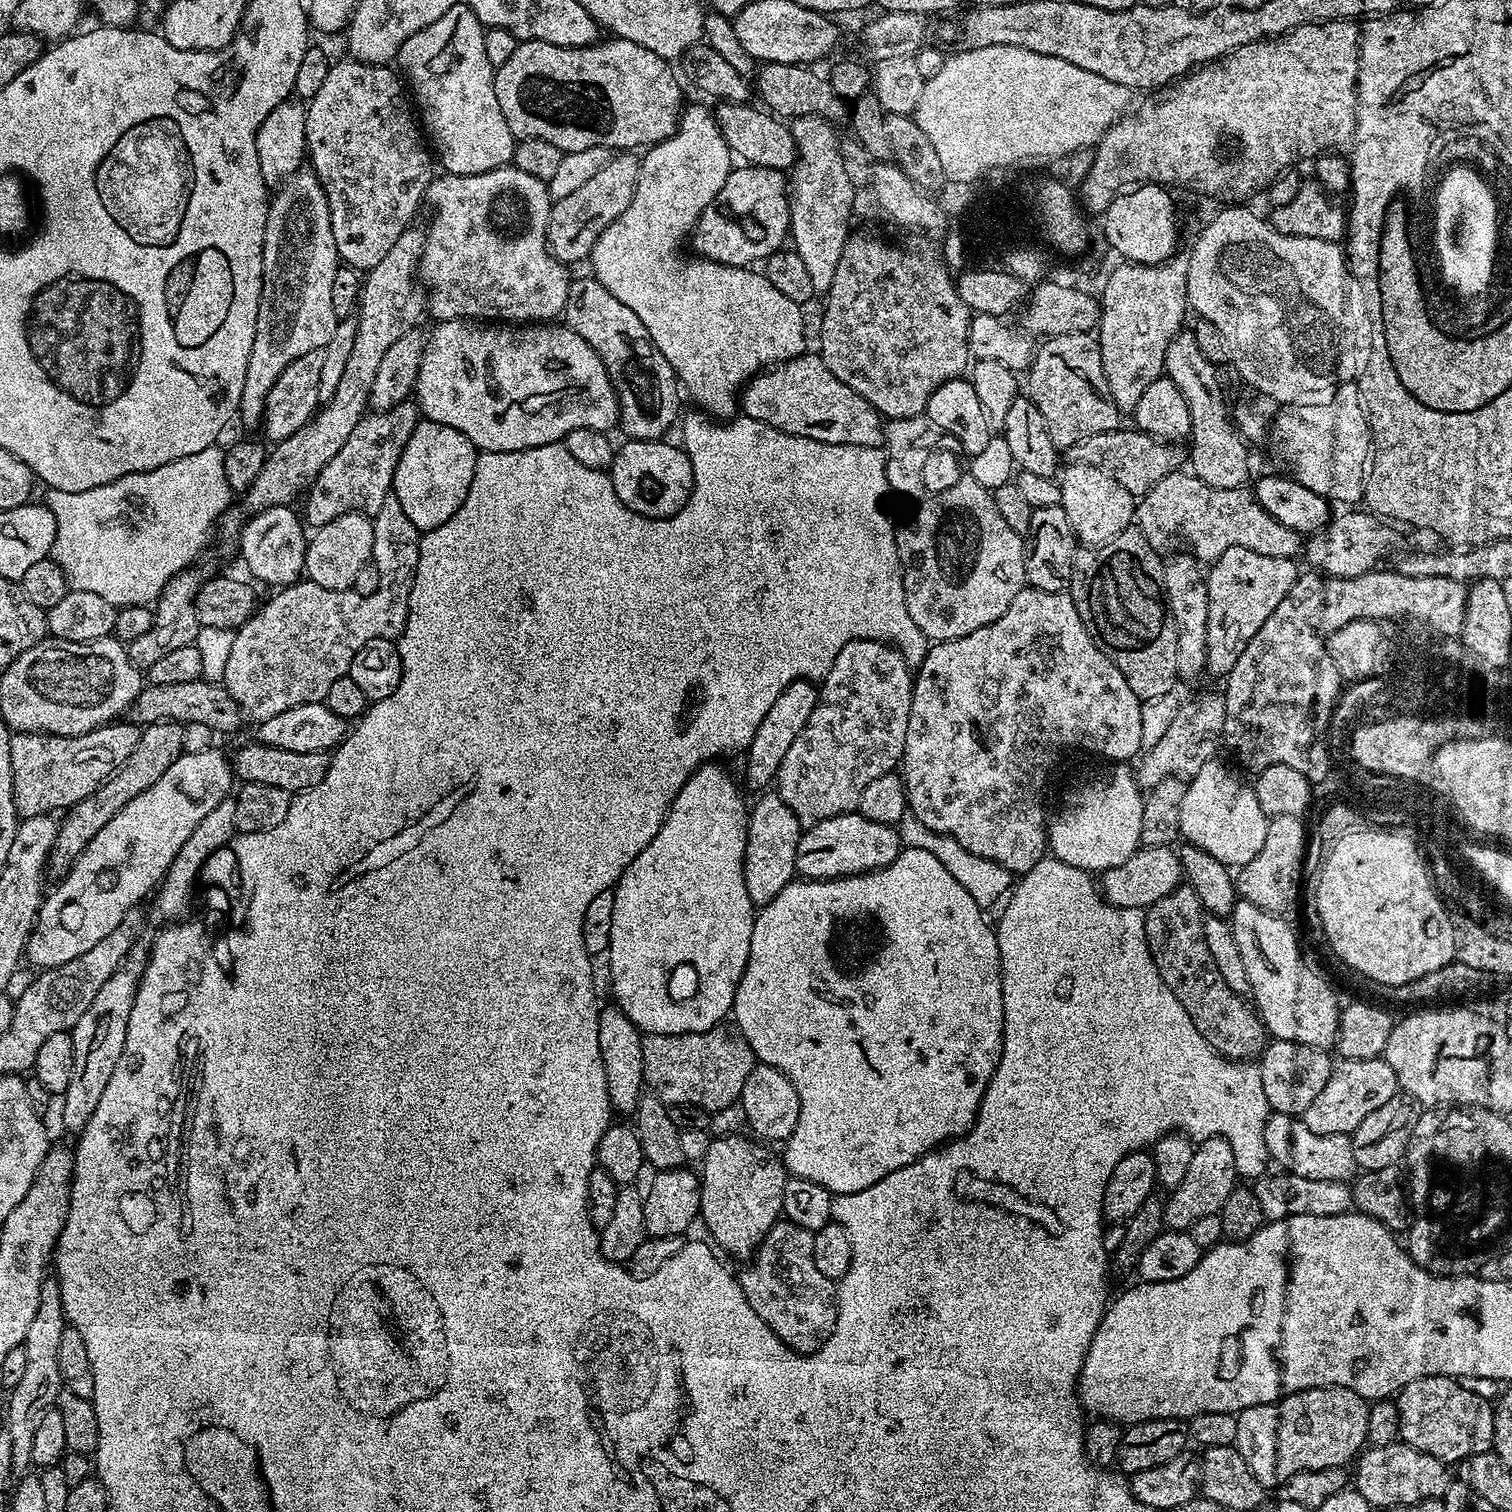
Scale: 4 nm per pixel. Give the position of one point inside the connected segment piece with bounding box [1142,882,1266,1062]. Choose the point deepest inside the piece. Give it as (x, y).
(1174, 926)

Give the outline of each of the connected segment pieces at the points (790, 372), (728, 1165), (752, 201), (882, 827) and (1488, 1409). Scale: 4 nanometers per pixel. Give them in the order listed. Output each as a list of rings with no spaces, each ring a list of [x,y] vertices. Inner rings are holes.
[[[819,354],[794,356],[775,365],[758,376],[752,377],[742,389],[743,415],[754,418],[758,422],[766,422],[772,428],[782,430],[786,434],[794,434],[802,438],[814,438],[818,442],[845,444],[846,446],[866,446],[867,448],[883,449],[885,425],[882,417],[862,394],[850,390],[822,362]]]
[[[726,1136],[711,1141],[709,1152],[698,1172],[699,1219],[708,1220],[708,1232],[716,1236],[714,1244],[721,1253],[733,1252],[736,1256],[747,1257],[755,1253],[773,1223],[781,1219],[782,1160],[779,1155],[772,1156],[768,1149],[771,1147],[756,1148],[755,1139],[744,1139],[740,1136]]]
[[[736,166],[728,173],[718,194],[702,210],[690,233],[690,248],[697,257],[747,268],[781,251],[790,236],[789,185],[783,171],[774,168]]]
[[[857,810],[805,827],[798,842],[796,870],[804,878],[837,880],[839,876],[857,876],[890,866],[901,850],[900,833],[893,825],[870,822]]]
[[[1423,1376],[1410,1382],[1395,1397],[1400,1423],[1399,1439],[1449,1466],[1468,1456],[1492,1451],[1494,1408],[1487,1395],[1479,1396],[1451,1376]]]

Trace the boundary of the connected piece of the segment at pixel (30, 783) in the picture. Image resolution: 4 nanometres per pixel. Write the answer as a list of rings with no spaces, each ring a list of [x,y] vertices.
[[[127,722],[105,724],[81,736],[50,736],[42,732],[17,732],[10,742],[12,801],[20,818],[46,816],[73,808],[98,790],[138,746],[141,725]]]

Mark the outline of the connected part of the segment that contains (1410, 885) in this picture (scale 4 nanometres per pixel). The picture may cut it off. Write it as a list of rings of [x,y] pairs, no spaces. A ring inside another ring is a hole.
[[[1369,830],[1337,837],[1327,849],[1328,857],[1316,884],[1316,912],[1333,954],[1377,986],[1414,982],[1414,978],[1422,978],[1422,974],[1430,974],[1430,970],[1438,970],[1456,959],[1453,913],[1444,909],[1441,893],[1418,844],[1416,849],[1410,837],[1399,834],[1396,830]]]

